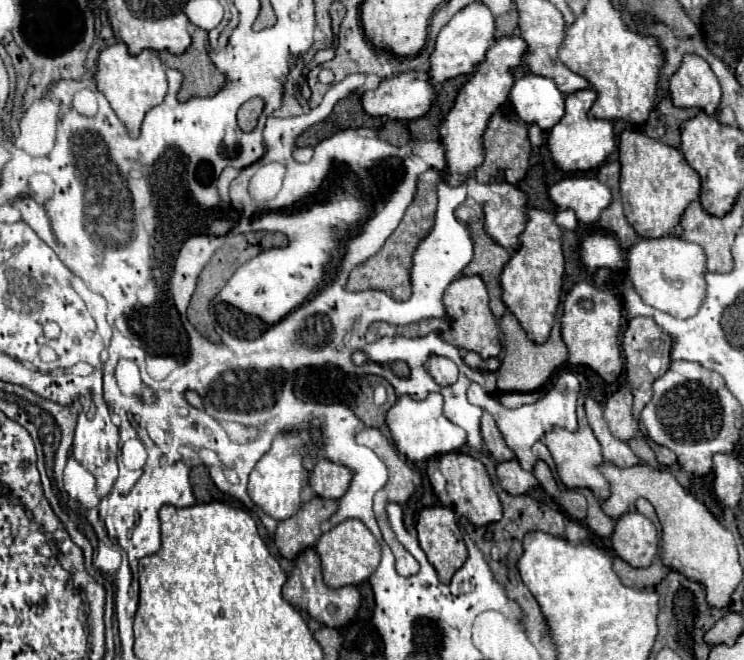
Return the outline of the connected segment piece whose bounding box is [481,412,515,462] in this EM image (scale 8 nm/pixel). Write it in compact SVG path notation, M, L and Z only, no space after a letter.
M485 412L481 416L481 436L483 436L483 442L487 446L487 450L491 452L491 456L497 460L497 462L505 462L505 460L511 460L515 454L507 448L493 416L489 412Z

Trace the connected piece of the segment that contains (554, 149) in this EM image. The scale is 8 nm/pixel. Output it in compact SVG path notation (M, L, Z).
M593 88L577 90L573 94L565 96L565 114L563 118L547 130L547 146L551 152L553 162L561 170L591 170L597 168L613 150L615 150L615 132L613 124L607 120L589 118L589 108L593 106L597 94Z

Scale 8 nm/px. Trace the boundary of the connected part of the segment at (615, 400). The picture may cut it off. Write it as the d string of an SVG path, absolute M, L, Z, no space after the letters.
M627 386L617 390L605 402L605 420L609 424L609 430L613 432L615 438L619 438L623 442L629 442L639 430L637 428L639 424L631 414L631 402L633 402L633 396Z

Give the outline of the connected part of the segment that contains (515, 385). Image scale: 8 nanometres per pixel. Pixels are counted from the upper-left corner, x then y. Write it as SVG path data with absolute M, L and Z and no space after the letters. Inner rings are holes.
M511 312L501 316L499 326L501 326L501 332L503 332L503 348L505 348L505 354L501 356L501 366L495 372L499 392L535 392L551 378L551 374L559 366L563 366L567 362L567 346L561 340L559 322L555 322L551 336L545 344L531 342L529 336L523 332L523 328L519 326L519 322L515 320L515 316Z

